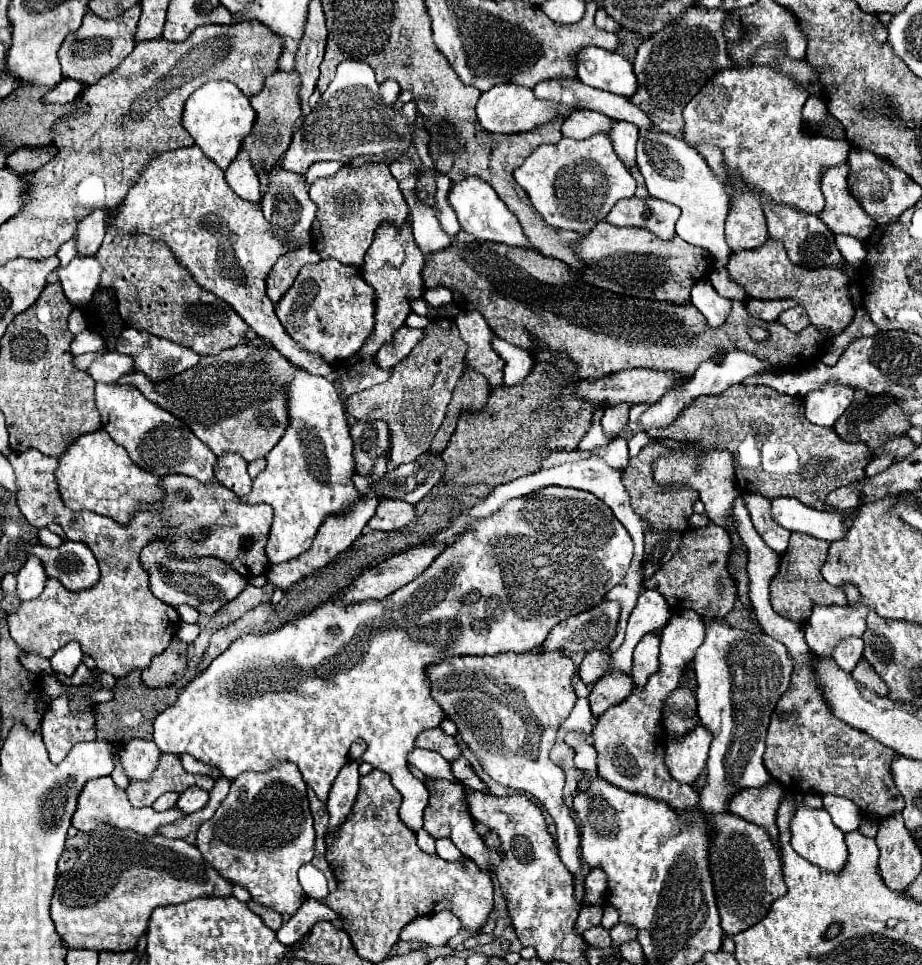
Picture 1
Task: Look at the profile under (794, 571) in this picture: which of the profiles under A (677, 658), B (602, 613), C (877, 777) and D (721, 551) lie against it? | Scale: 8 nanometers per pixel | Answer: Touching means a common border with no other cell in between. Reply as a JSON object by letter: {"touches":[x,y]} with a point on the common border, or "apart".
{"A":"apart","B":"apart","C":{"touches":[771,602]},"D":"apart"}

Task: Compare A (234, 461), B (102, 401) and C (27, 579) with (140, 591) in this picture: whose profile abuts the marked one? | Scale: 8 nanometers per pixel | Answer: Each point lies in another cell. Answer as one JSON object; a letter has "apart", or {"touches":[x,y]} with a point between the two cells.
{"A":{"touches":[228,489]},"B":{"touches":[190,476]},"C":{"touches":[38,595]}}

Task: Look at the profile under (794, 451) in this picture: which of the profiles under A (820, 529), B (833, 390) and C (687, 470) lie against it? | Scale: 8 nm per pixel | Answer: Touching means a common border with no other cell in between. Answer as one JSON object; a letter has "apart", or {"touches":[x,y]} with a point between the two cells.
{"A":{"touches":[809,506]},"B":{"touches":[811,421]},"C":{"touches":[721,449]}}

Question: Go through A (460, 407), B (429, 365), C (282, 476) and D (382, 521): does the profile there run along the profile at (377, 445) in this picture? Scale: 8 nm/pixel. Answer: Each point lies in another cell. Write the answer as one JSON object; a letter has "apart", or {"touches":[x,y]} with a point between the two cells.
{"A":"apart","B":{"touches":[384,422]},"C":{"touches":[352,447]},"D":"apart"}

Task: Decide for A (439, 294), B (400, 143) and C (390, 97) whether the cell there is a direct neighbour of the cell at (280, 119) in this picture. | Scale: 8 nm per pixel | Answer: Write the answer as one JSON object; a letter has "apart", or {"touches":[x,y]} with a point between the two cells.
{"A":"apart","B":{"touches":[292,136]},"C":"apart"}

